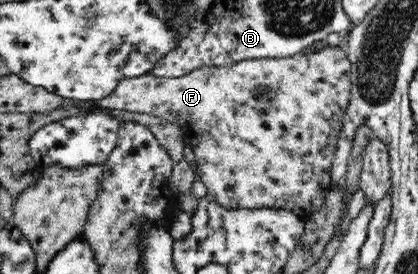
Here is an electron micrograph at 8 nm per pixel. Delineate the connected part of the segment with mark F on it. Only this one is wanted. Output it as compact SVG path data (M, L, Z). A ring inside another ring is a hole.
M327 46L311 55L299 55L284 58L264 58L243 60L223 67L202 67L194 69L180 78L156 78L151 73L127 78L116 86L116 91L105 100L95 102L100 108L128 111L132 113L148 113L175 124L182 130L185 144L189 146L195 158L194 169L198 178L207 190L216 197L216 201L230 208L279 208L296 213L300 220L310 220L324 206L324 200L332 188L333 158L337 148L340 128L344 122L344 114L352 101L352 61L343 46Z

